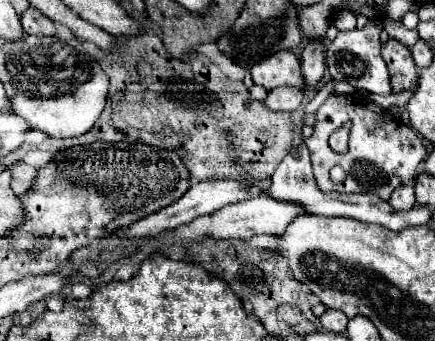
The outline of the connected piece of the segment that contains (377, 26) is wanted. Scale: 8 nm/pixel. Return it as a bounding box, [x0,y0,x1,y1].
[325,21,391,95]

